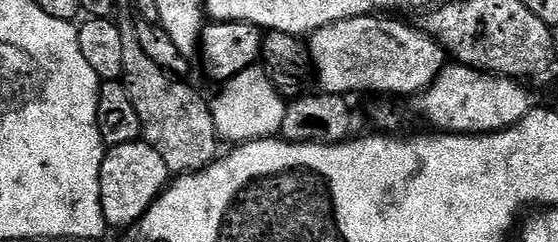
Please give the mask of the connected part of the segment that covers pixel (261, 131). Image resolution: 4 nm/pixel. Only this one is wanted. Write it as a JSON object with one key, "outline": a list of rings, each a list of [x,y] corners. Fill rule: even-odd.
{"outline":[[[256,65],[243,70],[222,87],[221,93],[210,102],[214,127],[222,142],[238,145],[257,139],[274,138],[280,134],[288,104],[282,99],[284,96],[264,66]]]}

